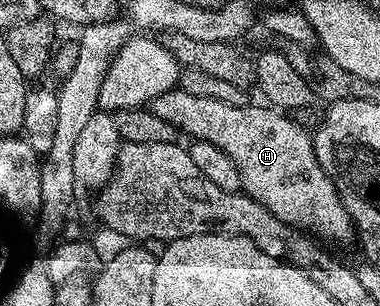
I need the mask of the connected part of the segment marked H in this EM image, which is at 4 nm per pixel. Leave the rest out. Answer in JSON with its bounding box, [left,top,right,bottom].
[152,87,356,242]

